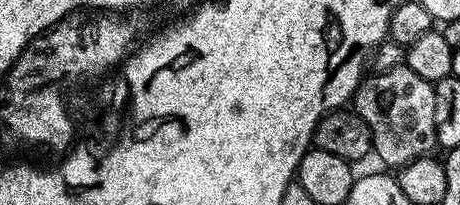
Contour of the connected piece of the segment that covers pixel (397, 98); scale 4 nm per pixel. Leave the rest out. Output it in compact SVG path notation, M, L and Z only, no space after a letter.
M408 65L390 68L386 72L367 73L367 78L357 83L348 96L348 109L356 112L370 133L370 145L373 153L378 153L386 162L401 164L416 157L427 149L432 142L432 122L430 126L430 98L432 102L431 79L420 76L420 72L412 72Z

